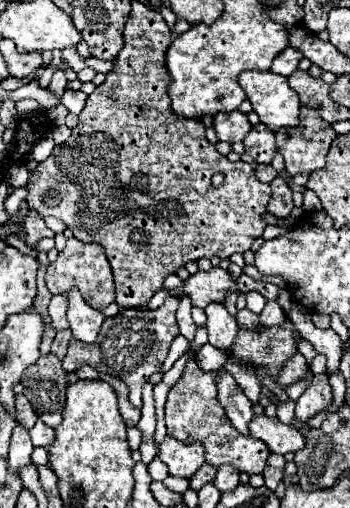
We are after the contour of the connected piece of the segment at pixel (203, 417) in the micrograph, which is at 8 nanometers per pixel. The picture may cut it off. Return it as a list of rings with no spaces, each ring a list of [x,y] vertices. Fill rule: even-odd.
[[[194,360],[188,362],[182,378],[168,392],[168,402],[166,402],[166,430],[168,430],[168,434],[178,440],[184,440],[186,444],[190,444],[190,442],[204,444],[206,462],[216,468],[222,464],[230,464],[238,472],[262,474],[262,468],[264,468],[266,458],[270,454],[268,446],[254,436],[240,434],[230,424],[216,394],[218,392],[216,392],[214,372],[202,372]]]

